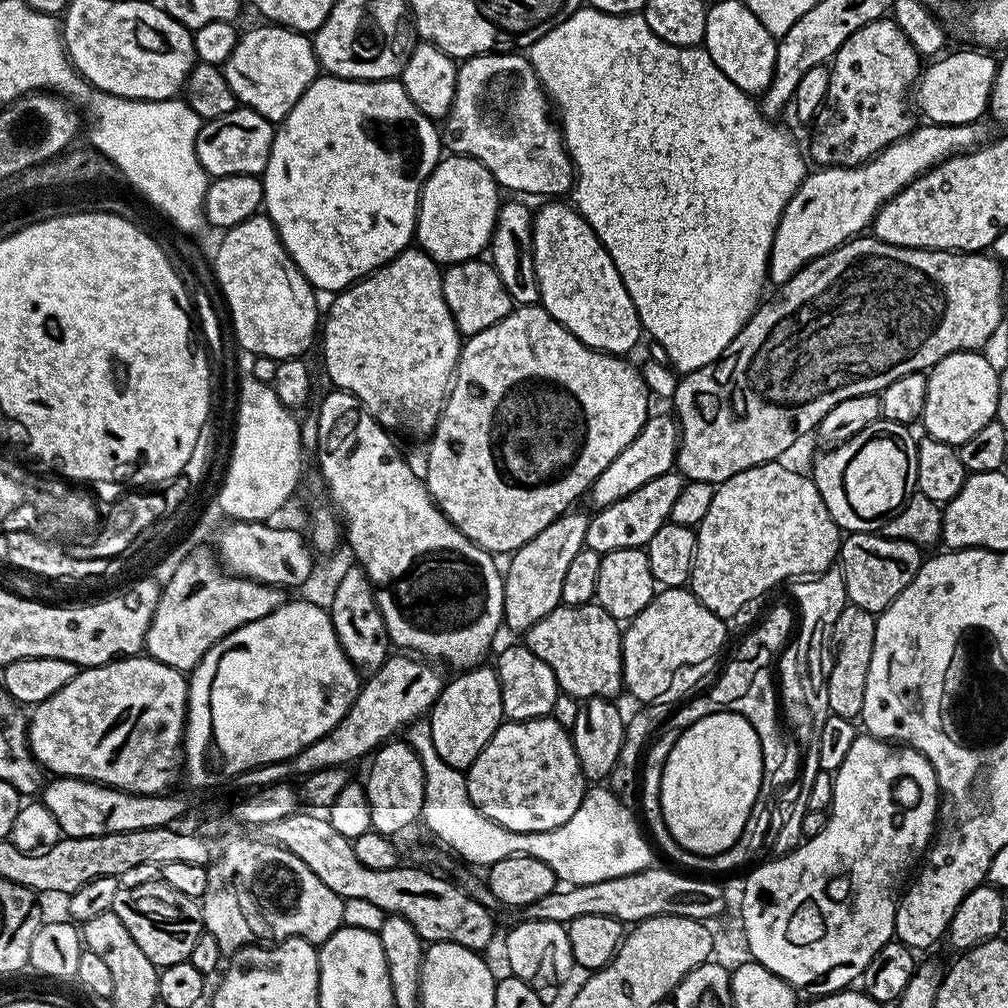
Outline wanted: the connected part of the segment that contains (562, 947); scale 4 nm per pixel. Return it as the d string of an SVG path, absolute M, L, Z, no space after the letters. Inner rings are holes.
M525 919L516 925L504 942L504 954L511 975L526 981L546 1006L552 1006L558 998L558 988L576 968L570 947L567 927L556 922L538 922Z

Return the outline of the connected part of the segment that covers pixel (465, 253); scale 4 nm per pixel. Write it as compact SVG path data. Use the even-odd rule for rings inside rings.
M445 155L436 165L436 169L428 175L428 181L420 191L420 211L416 213L415 243L441 266L477 259L483 253L480 251L483 248L485 251L491 245L492 236L496 232L496 219L502 203L500 195L502 192L496 179L492 177L490 170L486 170L482 162L478 162L472 156Z

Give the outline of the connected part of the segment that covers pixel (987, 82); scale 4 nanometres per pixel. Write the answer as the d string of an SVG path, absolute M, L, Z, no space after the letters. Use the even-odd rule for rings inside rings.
M972 50L976 52L952 52L933 59L932 64L923 71L914 88L914 100L920 103L924 111L925 121L934 124L975 124L981 119L980 115L987 113L992 98L992 87L996 81L997 61L991 60L989 53L984 50Z

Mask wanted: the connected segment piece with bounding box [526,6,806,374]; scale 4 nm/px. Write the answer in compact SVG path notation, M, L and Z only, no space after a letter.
M581 6L570 18L566 18L561 24L554 26L554 30L550 30L542 38L538 38L538 42L534 42L532 47L527 49L526 55L528 61L532 64L532 68L536 71L536 78L540 81L545 93L554 101L555 107L556 104L560 107L558 120L562 125L564 146L568 150L568 155L572 158L572 163L576 166L576 183L570 193L571 203L574 205L576 211L582 214L582 218L586 218L586 222L595 230L596 237L599 238L604 249L610 254L610 258L614 262L614 266L618 270L618 274L622 278L622 282L626 286L630 298L634 302L636 313L640 319L641 329L647 335L649 332L660 343L661 350L668 355L668 360L677 368L677 373L693 372L710 362L714 362L726 350L726 346L730 346L730 342L734 342L734 338L743 330L744 324L752 317L752 313L757 311L758 305L761 303L760 291L764 288L764 280L766 284L766 281L769 279L768 262L771 258L776 224L783 213L783 208L790 202L791 196L798 190L806 175L804 160L800 157L799 146L792 141L792 136L786 129L779 128L776 122L773 122L769 117L764 115L761 105L757 101L755 104L752 101L755 99L749 93L744 92L738 86L734 86L734 82L730 82L730 78L726 78L726 74L722 74L722 70L718 70L718 66L710 58L707 48L703 46L678 48L662 38L658 38L658 34L654 34L654 30L650 30L650 26L644 20L643 15L611 16L591 6Z

